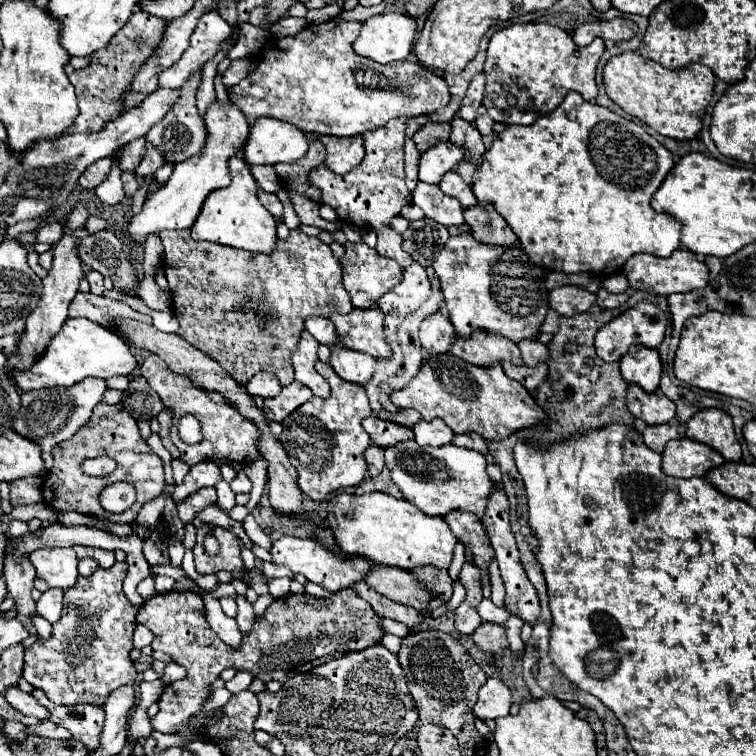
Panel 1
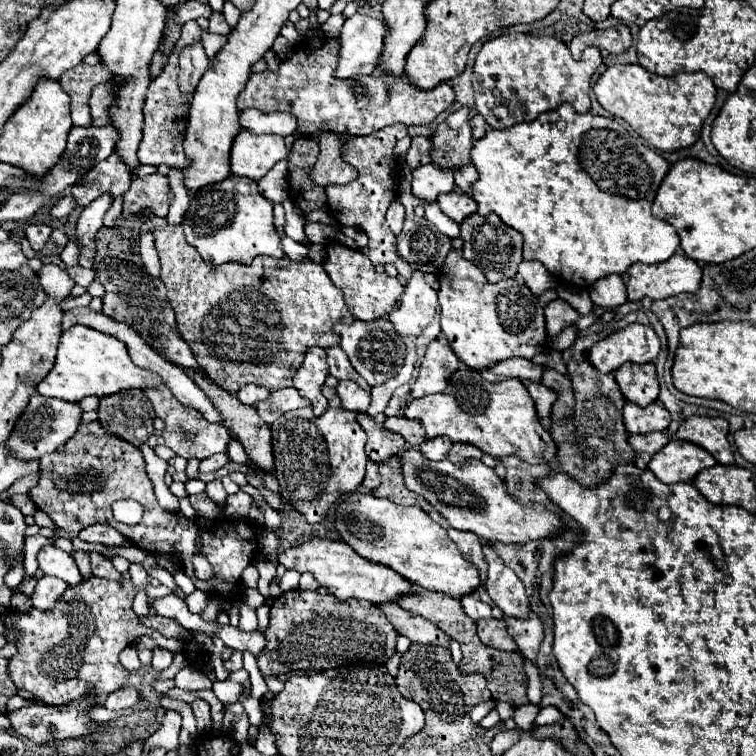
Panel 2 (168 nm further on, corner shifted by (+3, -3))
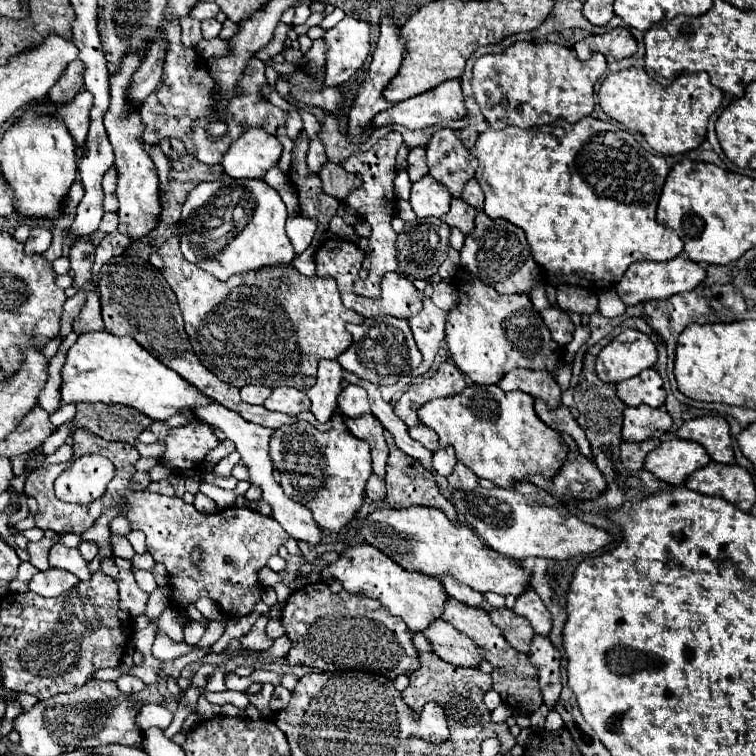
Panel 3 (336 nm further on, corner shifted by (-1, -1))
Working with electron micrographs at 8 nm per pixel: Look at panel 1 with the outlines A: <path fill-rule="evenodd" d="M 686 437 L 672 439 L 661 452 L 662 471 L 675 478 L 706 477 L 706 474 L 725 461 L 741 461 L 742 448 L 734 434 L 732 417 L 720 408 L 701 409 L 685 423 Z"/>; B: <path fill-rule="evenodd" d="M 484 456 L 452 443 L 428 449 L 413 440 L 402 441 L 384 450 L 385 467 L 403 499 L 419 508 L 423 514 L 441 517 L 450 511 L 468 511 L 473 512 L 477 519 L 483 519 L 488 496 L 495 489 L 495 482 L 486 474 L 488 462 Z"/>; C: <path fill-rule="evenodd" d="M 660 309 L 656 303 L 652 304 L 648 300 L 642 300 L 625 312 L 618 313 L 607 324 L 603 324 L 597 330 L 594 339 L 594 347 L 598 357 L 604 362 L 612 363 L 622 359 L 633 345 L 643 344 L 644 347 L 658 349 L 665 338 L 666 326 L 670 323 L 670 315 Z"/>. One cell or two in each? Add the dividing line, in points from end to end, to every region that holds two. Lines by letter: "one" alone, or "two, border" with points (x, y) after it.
A: two, border (686, 437), (696, 439), (713, 447), (725, 460)
B: one
C: one

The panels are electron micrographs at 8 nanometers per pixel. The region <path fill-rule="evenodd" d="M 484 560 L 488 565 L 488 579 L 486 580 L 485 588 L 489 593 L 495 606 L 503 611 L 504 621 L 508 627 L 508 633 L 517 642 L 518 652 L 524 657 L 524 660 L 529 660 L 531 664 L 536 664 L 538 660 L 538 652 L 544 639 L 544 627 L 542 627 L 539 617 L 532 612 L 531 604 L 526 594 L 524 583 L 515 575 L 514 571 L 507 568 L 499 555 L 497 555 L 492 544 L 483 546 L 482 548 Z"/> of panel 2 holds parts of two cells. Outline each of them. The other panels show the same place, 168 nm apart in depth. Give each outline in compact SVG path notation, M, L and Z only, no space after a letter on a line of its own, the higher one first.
M492 544L483 546L482 550L489 567L485 588L493 603L503 611L503 616L528 619L532 609L524 583L503 564Z
M531 612L526 620L514 619L513 616L503 616L502 619L506 621L508 633L517 642L520 655L524 657L524 660L529 660L531 664L536 664L544 639L544 627L539 617Z

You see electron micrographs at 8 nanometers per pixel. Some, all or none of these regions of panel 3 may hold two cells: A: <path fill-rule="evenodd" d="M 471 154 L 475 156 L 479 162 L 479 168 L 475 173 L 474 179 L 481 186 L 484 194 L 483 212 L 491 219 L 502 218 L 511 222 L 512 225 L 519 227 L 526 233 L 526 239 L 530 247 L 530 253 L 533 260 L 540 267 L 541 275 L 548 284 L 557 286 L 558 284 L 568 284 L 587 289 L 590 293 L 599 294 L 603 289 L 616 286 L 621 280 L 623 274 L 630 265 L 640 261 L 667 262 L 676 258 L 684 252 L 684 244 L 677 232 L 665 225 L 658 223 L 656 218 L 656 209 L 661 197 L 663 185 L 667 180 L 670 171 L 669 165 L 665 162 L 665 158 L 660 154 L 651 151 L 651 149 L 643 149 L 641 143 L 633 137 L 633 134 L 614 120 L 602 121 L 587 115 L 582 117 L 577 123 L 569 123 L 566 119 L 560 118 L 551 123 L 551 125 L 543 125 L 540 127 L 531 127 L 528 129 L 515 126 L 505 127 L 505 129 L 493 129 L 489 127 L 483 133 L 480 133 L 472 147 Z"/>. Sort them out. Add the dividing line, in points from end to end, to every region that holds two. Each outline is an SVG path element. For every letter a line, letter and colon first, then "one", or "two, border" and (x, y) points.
A: one

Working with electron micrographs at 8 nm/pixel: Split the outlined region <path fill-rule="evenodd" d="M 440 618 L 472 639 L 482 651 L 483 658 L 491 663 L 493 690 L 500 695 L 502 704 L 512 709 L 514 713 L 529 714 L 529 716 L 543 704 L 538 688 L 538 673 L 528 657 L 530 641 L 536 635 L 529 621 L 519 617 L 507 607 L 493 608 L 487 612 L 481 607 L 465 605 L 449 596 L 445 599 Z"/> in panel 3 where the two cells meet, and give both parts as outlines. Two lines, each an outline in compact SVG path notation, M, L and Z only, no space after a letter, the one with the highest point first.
M448 596L445 599L440 618L451 623L457 631L472 639L482 651L483 658L491 663L493 690L500 695L502 704L508 709L512 709L514 713L529 714L529 716L543 704L538 688L538 673L530 663L528 654L517 651L508 645L499 628L493 625L485 609L465 605L454 597Z
M507 607L493 608L488 611L493 625L501 631L502 637L510 647L522 653L528 654L530 641L535 636L535 630L529 621L516 615Z

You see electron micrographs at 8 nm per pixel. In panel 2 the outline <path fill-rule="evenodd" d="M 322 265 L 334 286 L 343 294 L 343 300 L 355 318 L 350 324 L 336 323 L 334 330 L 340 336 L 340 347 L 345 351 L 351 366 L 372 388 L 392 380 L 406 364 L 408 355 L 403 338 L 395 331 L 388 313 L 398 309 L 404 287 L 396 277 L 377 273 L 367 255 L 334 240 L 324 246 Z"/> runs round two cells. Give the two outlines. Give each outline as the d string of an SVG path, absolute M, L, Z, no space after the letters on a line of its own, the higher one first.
M337 240L329 242L324 247L325 259L322 265L334 286L341 290L344 303L355 320L373 321L388 316L388 313L398 309L404 287L396 277L390 277L384 272L377 273L369 257L357 248L342 245Z
M388 316L373 321L356 320L350 324L336 323L334 330L340 336L340 347L345 351L351 366L372 388L384 385L398 376L400 369L406 364L406 355L408 355L406 344L395 331Z

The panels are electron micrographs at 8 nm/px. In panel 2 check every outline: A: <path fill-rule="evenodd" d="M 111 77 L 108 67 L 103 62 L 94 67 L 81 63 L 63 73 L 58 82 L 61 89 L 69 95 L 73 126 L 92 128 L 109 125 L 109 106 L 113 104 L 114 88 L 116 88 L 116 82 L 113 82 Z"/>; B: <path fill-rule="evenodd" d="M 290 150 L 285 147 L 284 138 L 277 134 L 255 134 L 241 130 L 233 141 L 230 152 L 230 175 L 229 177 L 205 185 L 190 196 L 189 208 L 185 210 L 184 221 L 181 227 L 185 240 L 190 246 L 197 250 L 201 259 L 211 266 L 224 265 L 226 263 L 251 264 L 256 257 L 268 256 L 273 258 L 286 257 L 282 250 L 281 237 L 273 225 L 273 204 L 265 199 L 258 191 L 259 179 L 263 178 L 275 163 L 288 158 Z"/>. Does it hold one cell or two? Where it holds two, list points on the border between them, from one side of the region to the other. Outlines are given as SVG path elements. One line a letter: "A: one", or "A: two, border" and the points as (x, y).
A: two, border (110, 80), (100, 82), (90, 91), (87, 103), (93, 126)
B: two, border (230, 174), (252, 178), (256, 182)

